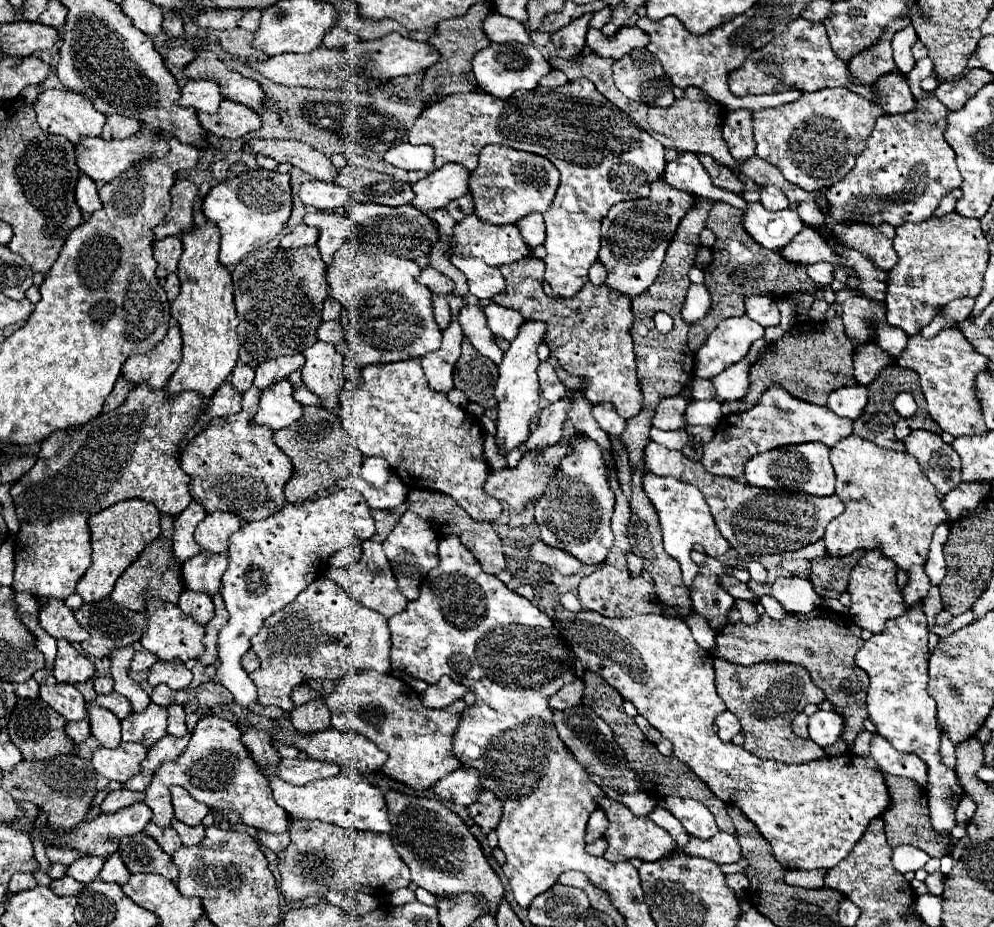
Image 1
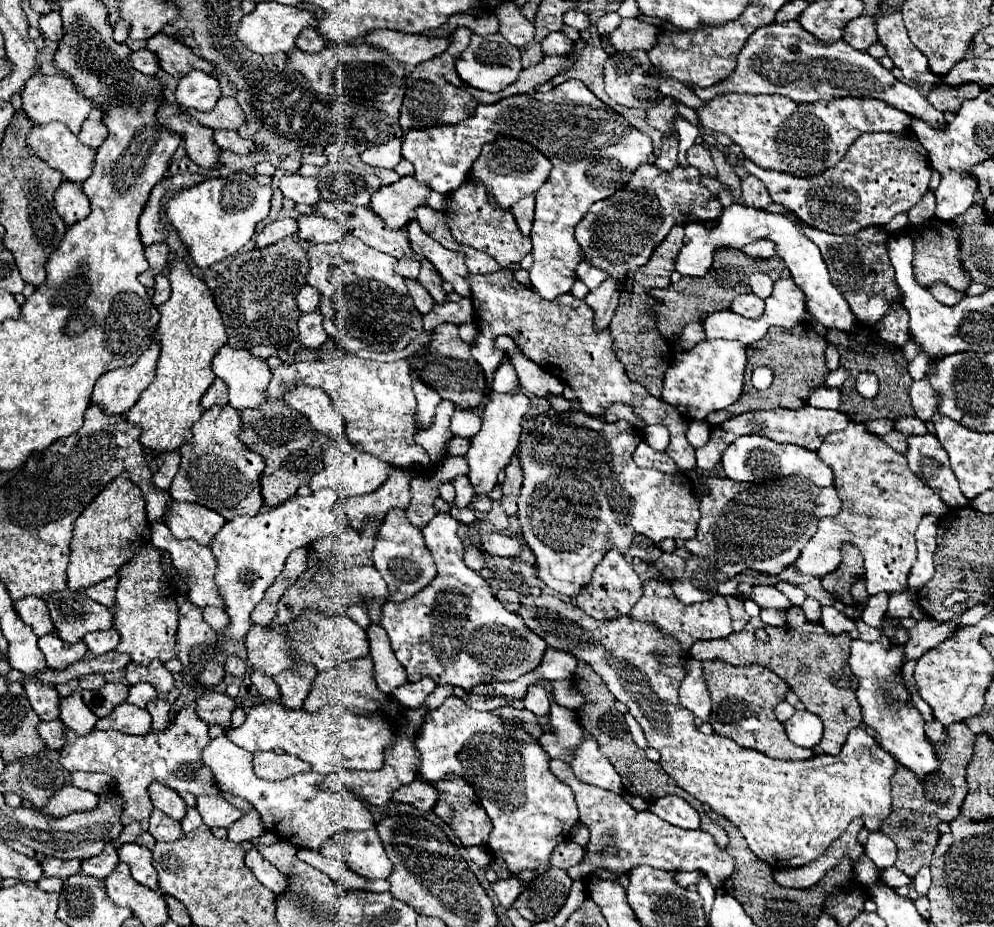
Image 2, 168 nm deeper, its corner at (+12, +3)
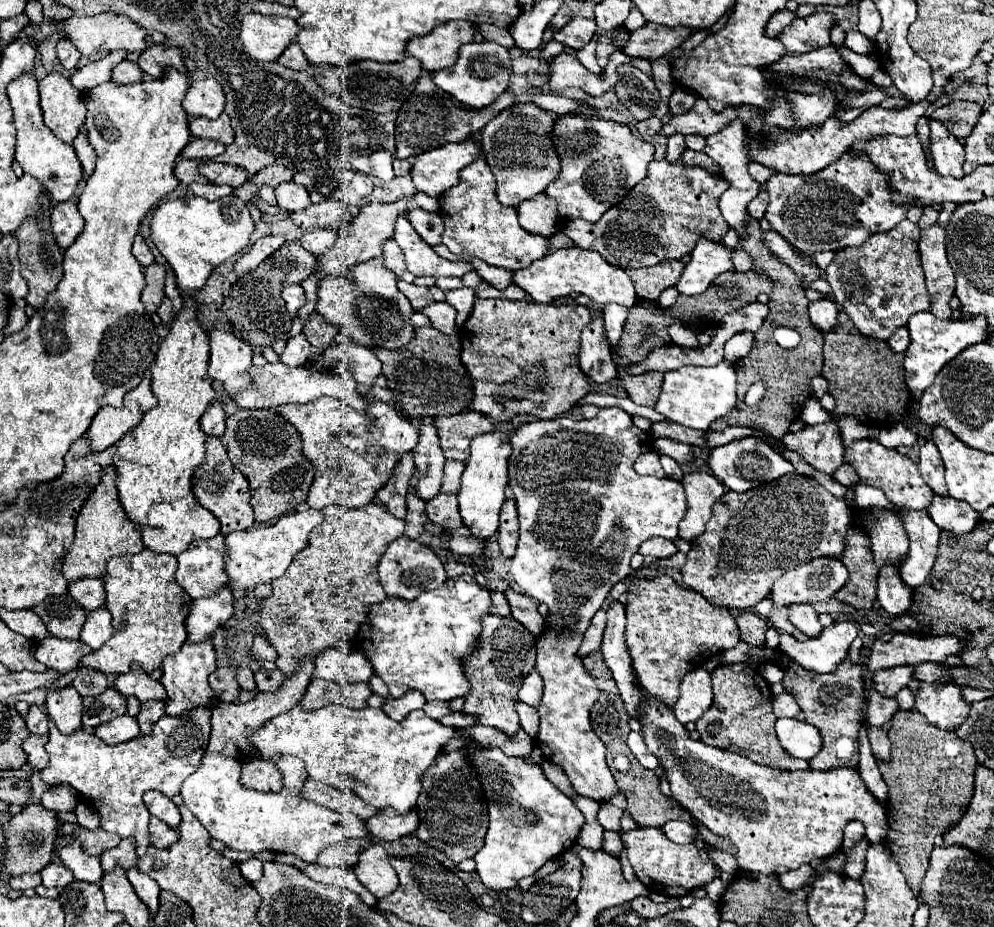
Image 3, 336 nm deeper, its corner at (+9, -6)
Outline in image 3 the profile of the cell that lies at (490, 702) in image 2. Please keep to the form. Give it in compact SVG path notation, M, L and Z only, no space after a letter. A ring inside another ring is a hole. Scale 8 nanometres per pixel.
M455 712L455 714L447 714L447 716L439 718L439 724L451 726L451 728L467 728L467 726L475 724L475 720L463 712Z

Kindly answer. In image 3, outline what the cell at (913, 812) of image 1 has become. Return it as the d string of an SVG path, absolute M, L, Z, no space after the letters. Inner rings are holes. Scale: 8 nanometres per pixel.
M915 708L895 712L889 738L893 742L891 760L887 764L879 764L879 770L889 786L889 834L885 842L903 870L909 888L915 896L919 896L919 886L933 850L933 838L951 830L971 802L977 760L969 742L957 738L955 732L929 724L927 718Z

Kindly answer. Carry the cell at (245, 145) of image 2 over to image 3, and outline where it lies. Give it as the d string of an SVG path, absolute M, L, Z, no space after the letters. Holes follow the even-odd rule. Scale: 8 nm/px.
M195 138L193 142L189 142L183 148L183 156L189 160L203 160L203 158L215 158L219 154L225 152L225 146L221 142L215 140L207 140L207 138Z

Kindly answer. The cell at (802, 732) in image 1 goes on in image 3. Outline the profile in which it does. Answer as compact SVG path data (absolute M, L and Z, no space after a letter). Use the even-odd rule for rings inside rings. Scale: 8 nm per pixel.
M783 692L773 698L773 712L777 718L795 718L799 714L799 704L789 692Z

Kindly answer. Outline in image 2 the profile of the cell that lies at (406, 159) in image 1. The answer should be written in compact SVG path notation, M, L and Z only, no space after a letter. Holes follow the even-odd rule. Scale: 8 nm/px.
M392 139L388 143L376 145L376 147L368 147L360 159L372 167L386 167L386 169L394 169L400 161L402 161L402 153L400 153L400 141Z

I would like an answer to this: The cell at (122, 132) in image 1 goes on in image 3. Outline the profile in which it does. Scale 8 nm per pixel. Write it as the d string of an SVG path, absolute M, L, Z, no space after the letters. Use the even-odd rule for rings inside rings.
M81 130L81 132L77 134L77 138L73 140L73 148L75 148L75 154L77 154L77 158L79 158L79 162L81 162L81 168L83 168L83 180L87 180L87 178L93 174L97 154L95 154L95 150L91 148L85 130Z

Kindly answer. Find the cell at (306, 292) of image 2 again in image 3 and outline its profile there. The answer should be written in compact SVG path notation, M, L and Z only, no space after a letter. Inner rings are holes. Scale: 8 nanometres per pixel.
M297 284L283 286L283 290L281 290L281 298L285 300L285 306L287 306L287 312L289 312L289 314L299 312L299 308L305 304L303 288L301 288L301 286L297 286Z

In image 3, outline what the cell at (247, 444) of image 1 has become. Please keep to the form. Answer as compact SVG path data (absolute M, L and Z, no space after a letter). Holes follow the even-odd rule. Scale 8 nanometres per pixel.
M209 436L205 442L205 448L207 448L207 462L205 462L205 466L199 466L193 476L195 498L199 500L201 506L205 506L209 512L213 512L217 516L217 520L221 522L223 536L227 536L229 532L235 532L235 530L251 528L255 518L253 518L253 508L249 504L251 492L249 492L247 478L227 458L227 450L217 436Z

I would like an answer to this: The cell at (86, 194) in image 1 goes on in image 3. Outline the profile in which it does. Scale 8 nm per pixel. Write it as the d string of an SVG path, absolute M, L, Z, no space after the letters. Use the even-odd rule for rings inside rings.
M59 202L51 212L51 232L61 250L67 250L81 234L85 220L81 218L75 202Z

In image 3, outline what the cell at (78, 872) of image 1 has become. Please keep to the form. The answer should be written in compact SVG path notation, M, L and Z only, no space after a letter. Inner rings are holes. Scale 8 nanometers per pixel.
M59 862L47 864L39 874L43 878L45 888L65 888L73 880L73 874Z

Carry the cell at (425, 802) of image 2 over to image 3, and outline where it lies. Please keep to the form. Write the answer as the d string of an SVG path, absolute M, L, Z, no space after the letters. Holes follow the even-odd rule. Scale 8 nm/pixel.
M383 808L379 810L373 818L365 820L367 830L371 836L381 838L381 840L399 840L401 836L413 834L419 826L419 818L417 812L411 810L409 814L401 816L391 808Z

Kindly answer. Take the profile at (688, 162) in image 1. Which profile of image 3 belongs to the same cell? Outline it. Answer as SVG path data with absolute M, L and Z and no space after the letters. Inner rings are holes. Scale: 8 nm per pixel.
M673 134L669 136L669 144L667 144L667 160L669 162L677 162L685 150L685 136L683 134Z

